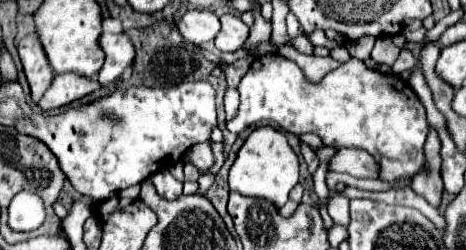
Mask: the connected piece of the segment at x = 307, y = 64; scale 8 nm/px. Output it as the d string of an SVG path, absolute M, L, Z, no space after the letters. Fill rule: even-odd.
M281 46L279 52L301 66L307 82L319 82L327 72L331 72L339 66L339 62L333 60L331 56L305 56L305 54L293 50L291 46Z

